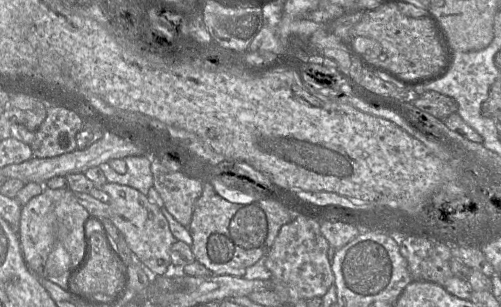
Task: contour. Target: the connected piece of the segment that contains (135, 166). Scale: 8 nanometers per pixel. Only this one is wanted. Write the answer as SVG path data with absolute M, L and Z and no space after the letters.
M147 154L128 156L124 160L127 172L123 175L116 173L108 163L102 163L98 167L109 183L129 186L147 196L149 189L153 186L153 175L151 172L152 156Z

